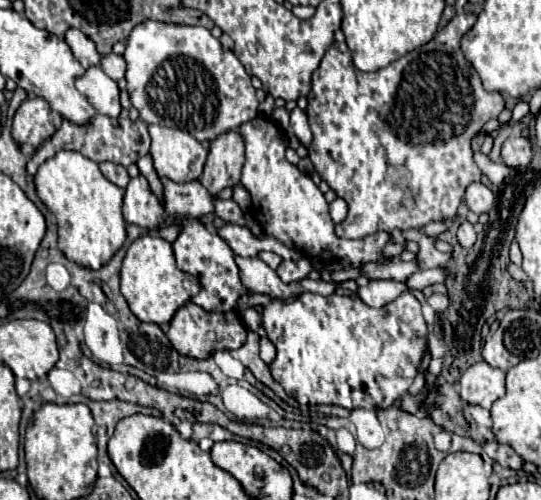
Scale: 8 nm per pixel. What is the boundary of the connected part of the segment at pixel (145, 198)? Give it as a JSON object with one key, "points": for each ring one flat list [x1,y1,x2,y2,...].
{"points":[[139,174,131,178,125,188,123,200,123,216,129,224,137,224,143,228,157,228,163,222,163,206,159,198,151,192,149,182]]}

